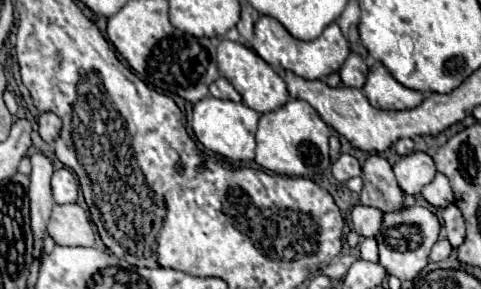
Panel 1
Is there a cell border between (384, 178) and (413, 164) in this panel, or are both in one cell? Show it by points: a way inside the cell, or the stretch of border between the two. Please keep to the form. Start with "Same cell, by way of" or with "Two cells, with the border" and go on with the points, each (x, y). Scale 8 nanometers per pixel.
Two cells, with the border (393, 167), (396, 176), (396, 181), (398, 182), (398, 185), (400, 185), (400, 187), (402, 188), (402, 191), (405, 193), (405, 196), (407, 198)

